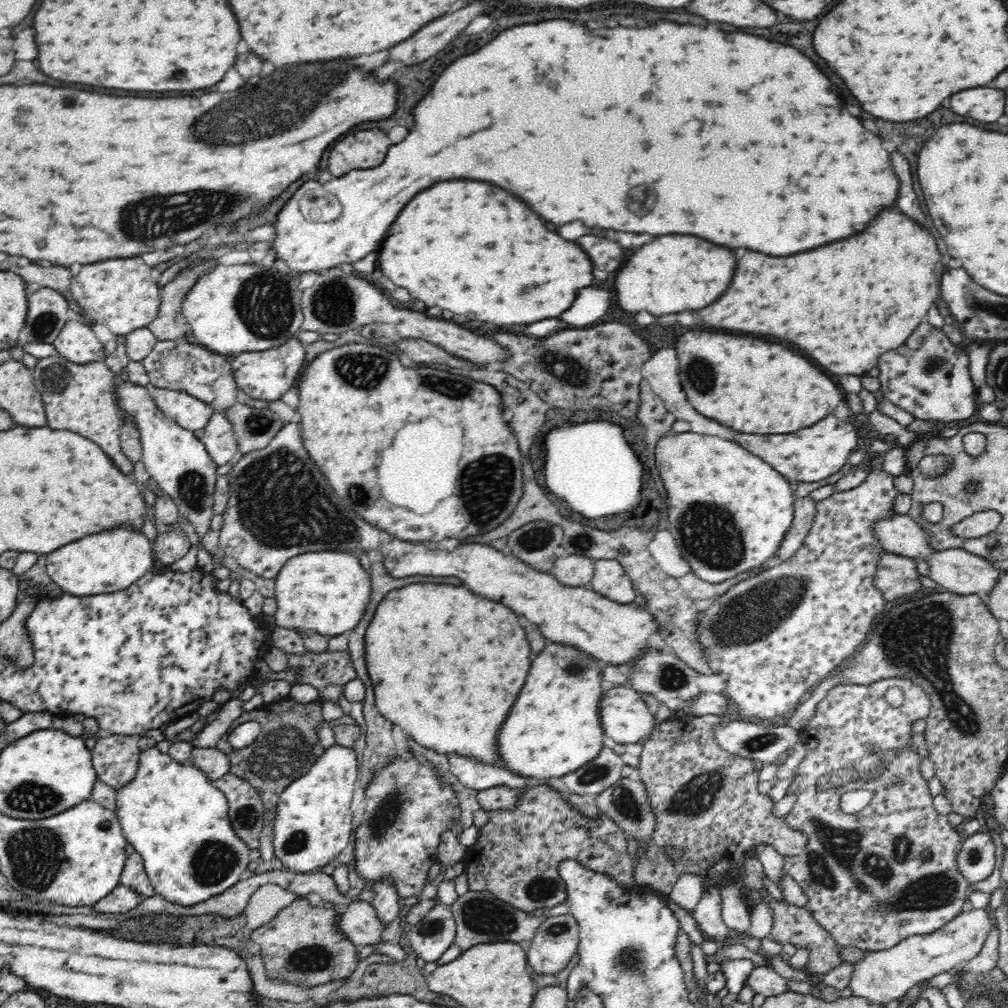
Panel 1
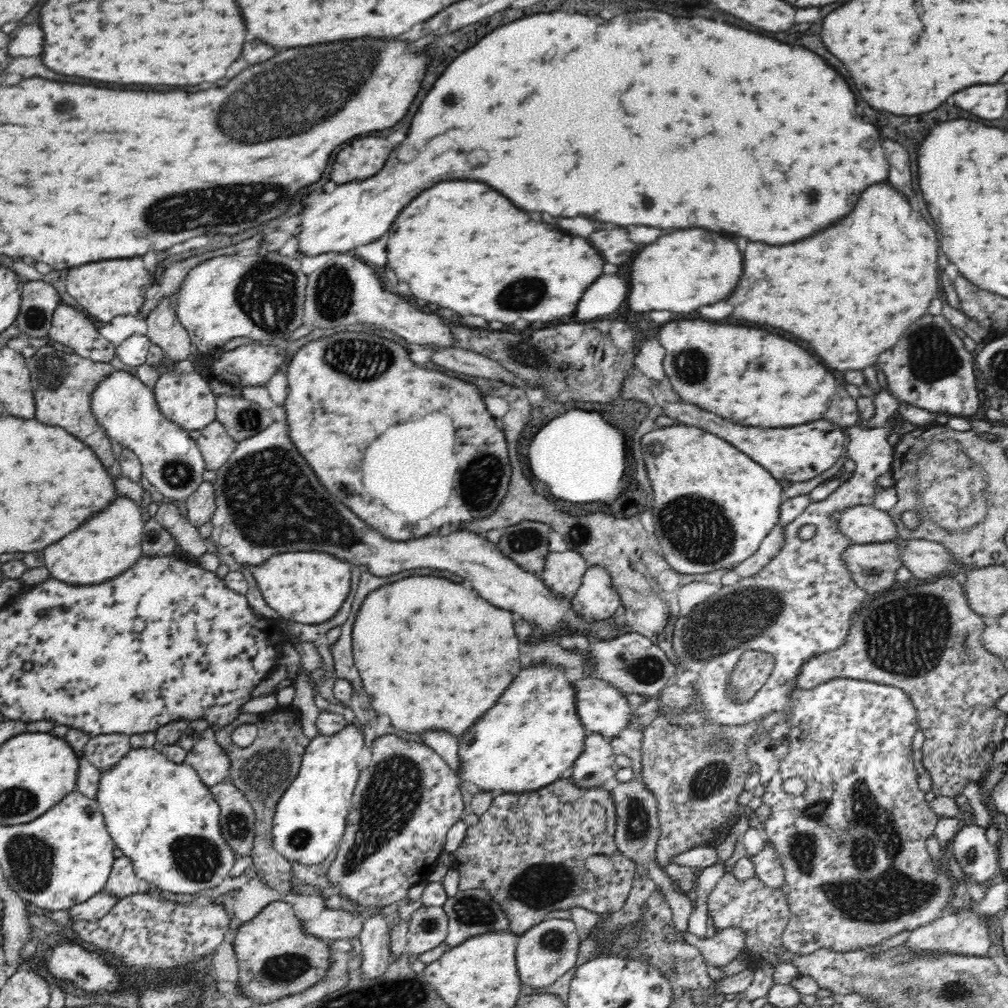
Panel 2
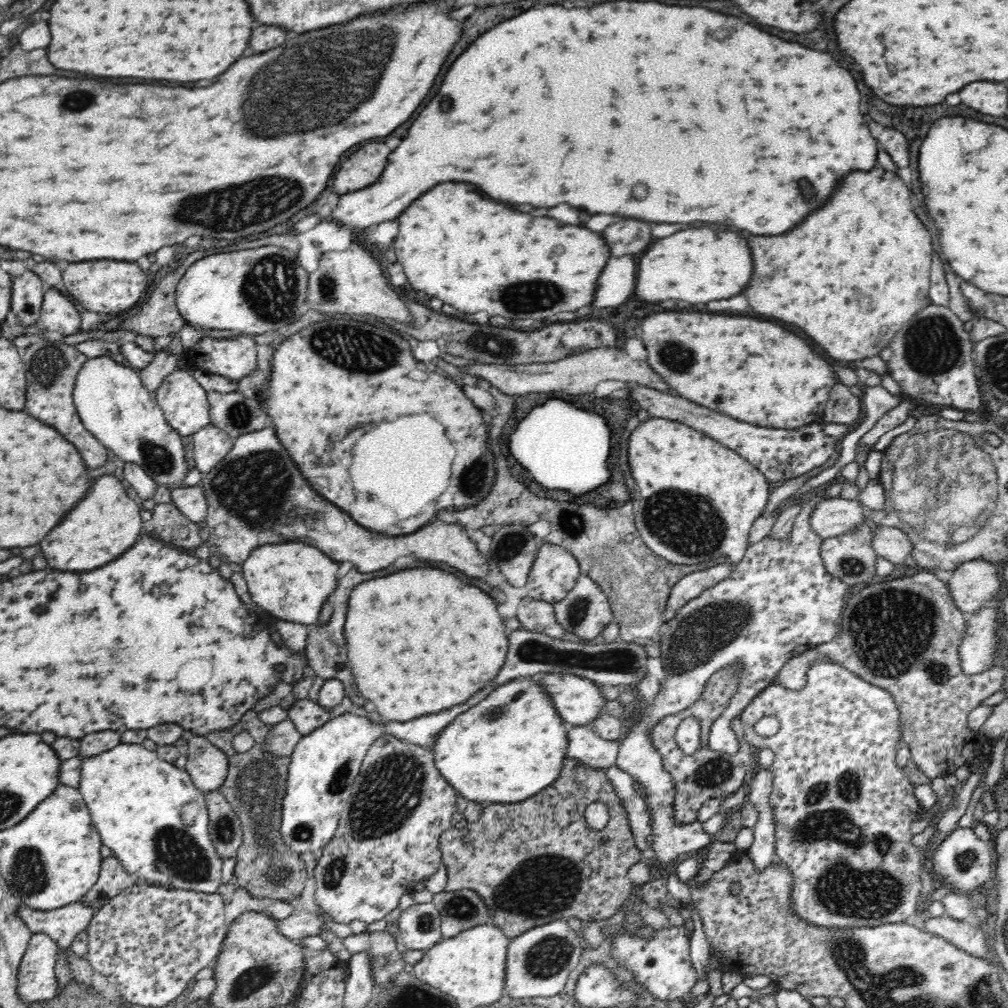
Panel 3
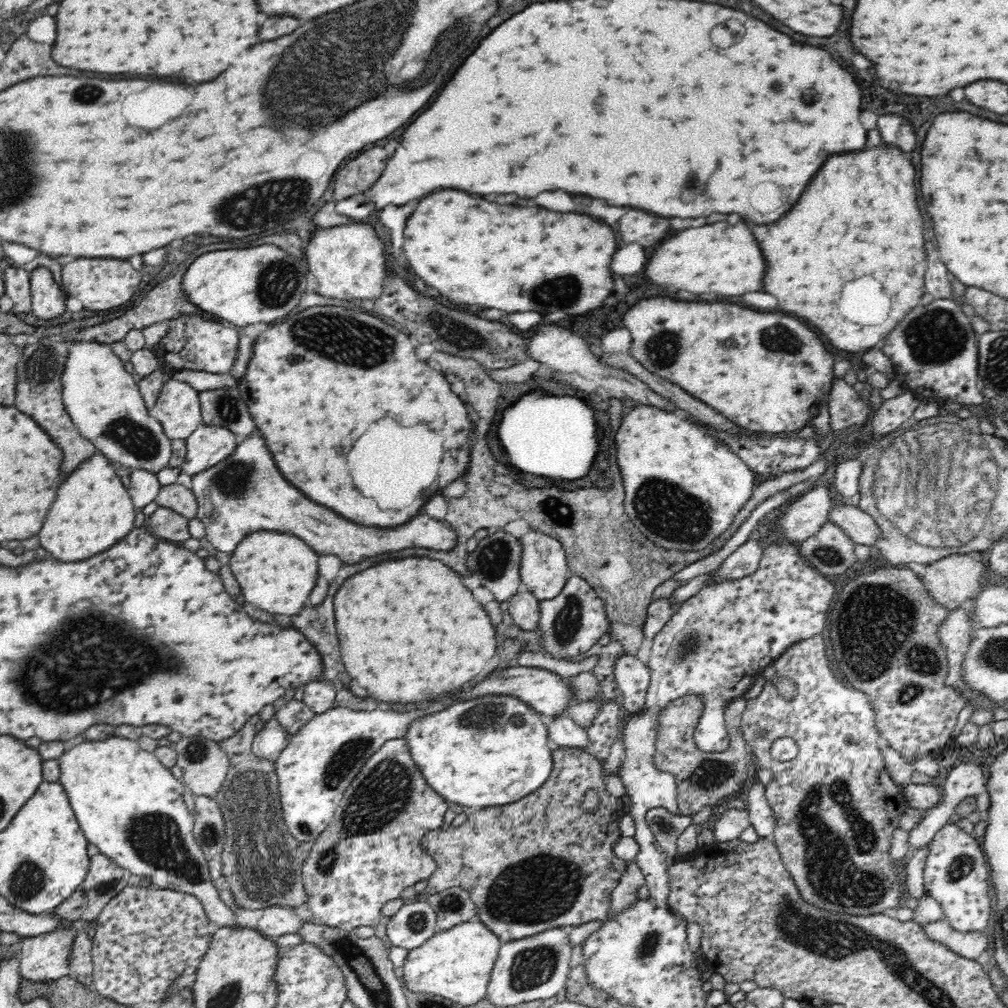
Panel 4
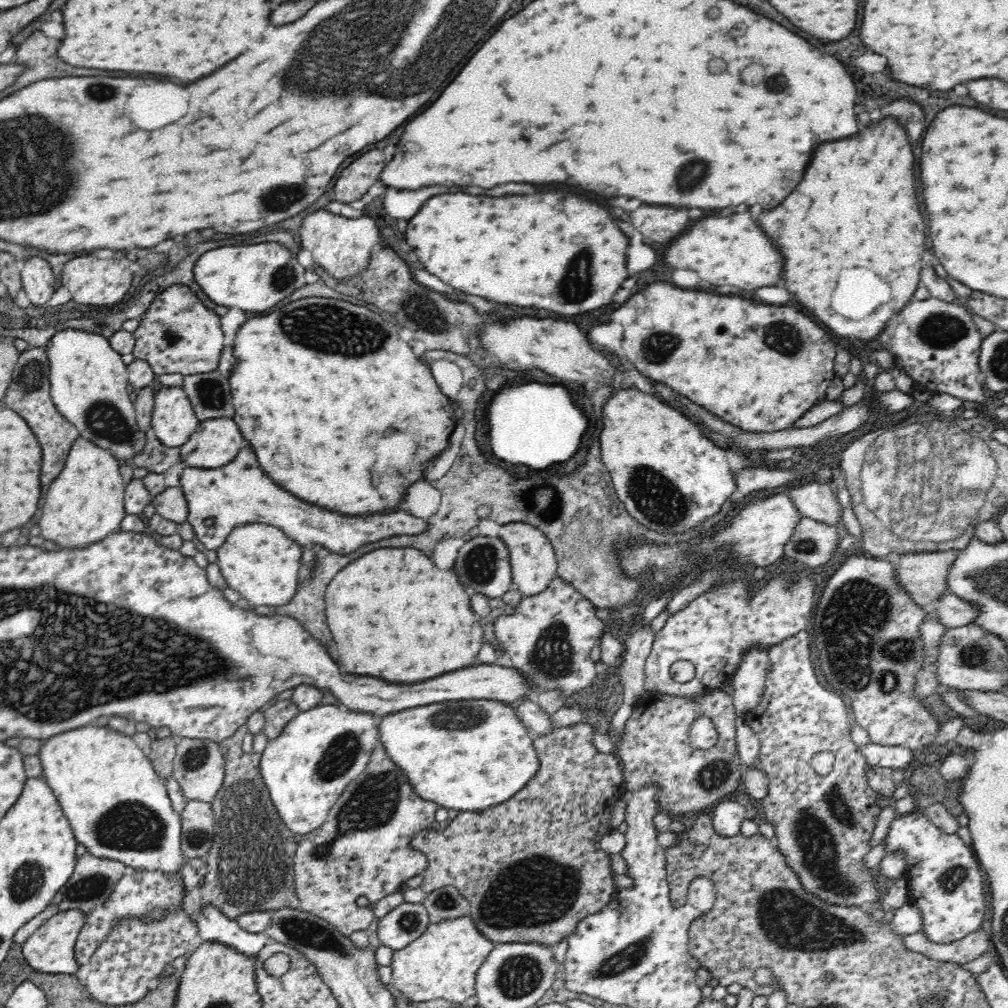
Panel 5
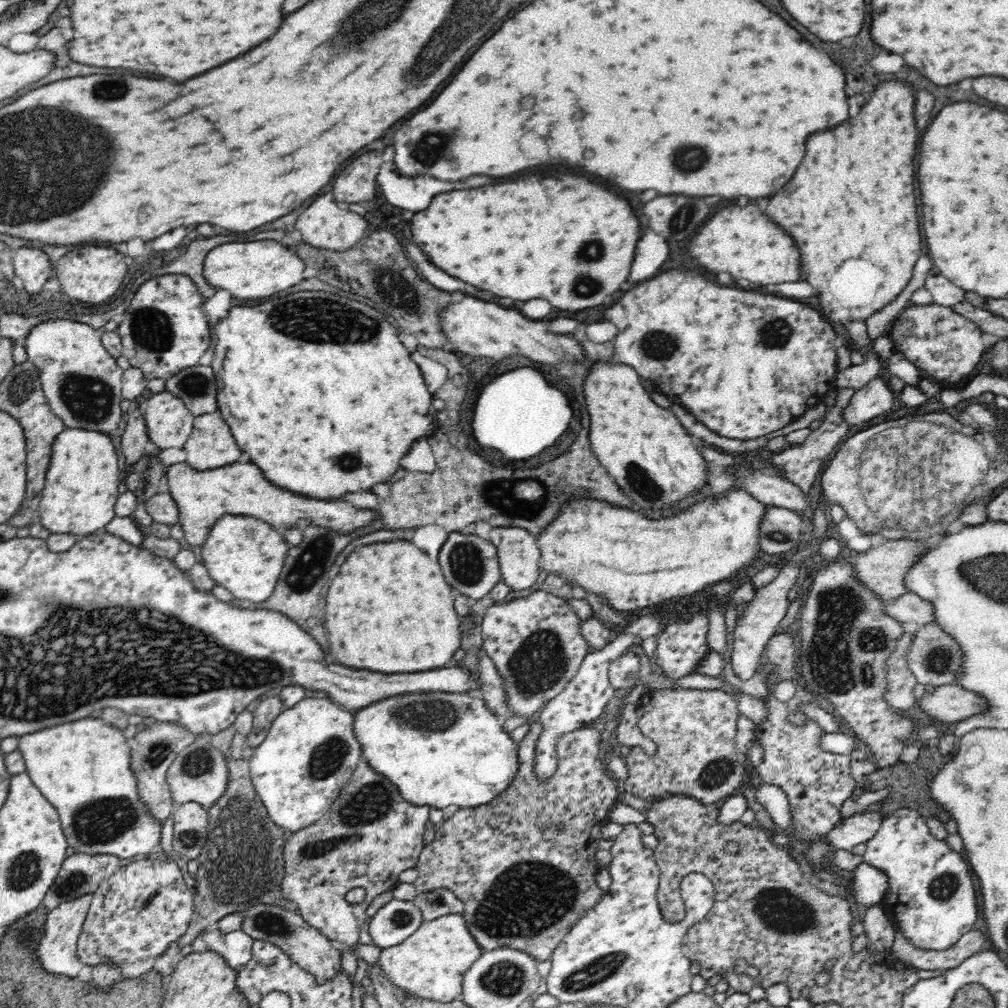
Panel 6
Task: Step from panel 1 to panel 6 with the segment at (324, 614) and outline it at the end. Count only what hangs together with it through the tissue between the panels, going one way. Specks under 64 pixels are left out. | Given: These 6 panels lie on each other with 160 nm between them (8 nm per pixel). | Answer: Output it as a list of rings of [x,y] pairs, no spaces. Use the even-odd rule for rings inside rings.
[[[224,514],[210,526],[206,540],[200,544],[200,563],[214,584],[229,590],[234,598],[258,603],[274,590],[286,552],[288,543],[273,525],[246,515]]]

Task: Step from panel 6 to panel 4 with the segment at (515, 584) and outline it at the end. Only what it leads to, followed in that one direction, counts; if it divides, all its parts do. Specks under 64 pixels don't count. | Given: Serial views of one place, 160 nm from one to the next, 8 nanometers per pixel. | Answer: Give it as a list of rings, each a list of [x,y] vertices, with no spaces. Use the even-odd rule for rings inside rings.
[[[533,529],[522,534],[518,541],[522,549],[519,572],[521,589],[532,593],[538,600],[548,600],[560,594],[560,590],[564,588],[564,582],[571,575],[564,547],[560,541],[552,535]]]

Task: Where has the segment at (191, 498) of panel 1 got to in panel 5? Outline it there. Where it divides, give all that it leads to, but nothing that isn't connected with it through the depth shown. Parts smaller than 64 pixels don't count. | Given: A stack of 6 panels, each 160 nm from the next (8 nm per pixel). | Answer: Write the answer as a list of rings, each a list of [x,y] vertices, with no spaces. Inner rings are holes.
[[[74,328],[54,332],[44,349],[49,363],[49,394],[58,412],[80,432],[82,438],[110,450],[117,459],[127,459],[130,462],[132,456],[144,448],[148,438],[155,435],[152,430],[145,434],[137,429],[135,407],[128,397],[128,368],[121,354],[110,346],[104,335]]]

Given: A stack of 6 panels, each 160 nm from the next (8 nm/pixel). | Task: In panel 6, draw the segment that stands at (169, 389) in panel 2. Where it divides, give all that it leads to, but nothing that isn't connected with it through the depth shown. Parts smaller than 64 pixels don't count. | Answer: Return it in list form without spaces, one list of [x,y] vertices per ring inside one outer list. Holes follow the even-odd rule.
[[[166,391],[154,394],[143,409],[150,442],[160,450],[183,448],[192,433],[195,416],[180,398]]]

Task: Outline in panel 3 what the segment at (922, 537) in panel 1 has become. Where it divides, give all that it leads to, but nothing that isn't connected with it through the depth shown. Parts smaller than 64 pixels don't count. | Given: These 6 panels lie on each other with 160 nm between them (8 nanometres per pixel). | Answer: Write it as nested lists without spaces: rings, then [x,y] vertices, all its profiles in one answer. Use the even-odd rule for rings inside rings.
[[[842,498],[822,499],[815,505],[808,525],[816,535],[832,538],[848,532],[855,524],[866,522],[869,510],[861,506],[859,500],[842,500]]]

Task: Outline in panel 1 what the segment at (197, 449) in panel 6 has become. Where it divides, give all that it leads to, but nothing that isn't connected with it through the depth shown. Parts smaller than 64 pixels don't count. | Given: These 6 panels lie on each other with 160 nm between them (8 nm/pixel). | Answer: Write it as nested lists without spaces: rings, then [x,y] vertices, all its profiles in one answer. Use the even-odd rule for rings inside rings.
[[[215,412],[210,417],[200,441],[204,443],[216,466],[229,464],[234,456],[239,454],[239,446],[233,434],[232,424],[223,412]]]

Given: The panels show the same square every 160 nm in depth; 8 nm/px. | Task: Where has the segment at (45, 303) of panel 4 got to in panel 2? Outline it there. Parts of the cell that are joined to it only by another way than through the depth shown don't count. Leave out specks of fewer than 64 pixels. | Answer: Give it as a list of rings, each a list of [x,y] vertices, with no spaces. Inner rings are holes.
[[[60,302],[52,310],[48,335],[51,340],[72,346],[74,352],[95,362],[110,363],[117,347],[101,338],[93,319],[80,308]]]

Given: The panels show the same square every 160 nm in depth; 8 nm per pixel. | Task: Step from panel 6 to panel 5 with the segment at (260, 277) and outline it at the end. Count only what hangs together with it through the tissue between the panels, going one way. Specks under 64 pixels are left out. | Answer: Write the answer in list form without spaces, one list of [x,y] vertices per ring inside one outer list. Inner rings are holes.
[[[260,242],[252,246],[222,246],[216,250],[210,250],[200,256],[200,260],[194,265],[196,282],[201,289],[218,305],[235,306],[248,312],[268,312],[272,306],[276,306],[280,300],[290,296],[294,290],[302,288],[306,284],[304,274],[307,269],[302,267],[296,259],[296,254],[278,242]]]

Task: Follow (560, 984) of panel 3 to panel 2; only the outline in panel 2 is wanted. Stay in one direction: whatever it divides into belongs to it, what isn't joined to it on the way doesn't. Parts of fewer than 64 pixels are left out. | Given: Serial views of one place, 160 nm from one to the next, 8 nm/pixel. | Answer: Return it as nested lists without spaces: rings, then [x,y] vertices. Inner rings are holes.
[[[560,918],[545,919],[523,932],[517,938],[514,954],[520,983],[532,989],[552,987],[566,972],[575,969],[580,941],[574,922]]]

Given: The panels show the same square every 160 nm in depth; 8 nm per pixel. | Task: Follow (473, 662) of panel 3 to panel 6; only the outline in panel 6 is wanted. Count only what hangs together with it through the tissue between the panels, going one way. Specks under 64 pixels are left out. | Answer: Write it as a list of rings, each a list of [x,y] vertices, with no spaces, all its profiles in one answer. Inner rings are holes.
[[[378,539],[353,547],[338,568],[338,576],[332,578],[328,586],[326,616],[322,620],[326,622],[330,652],[337,664],[340,662],[350,669],[366,668],[384,674],[424,672],[444,666],[452,660],[456,650],[464,647],[459,615],[454,611],[454,599],[450,596],[452,587],[446,582],[437,559],[411,540]]]

